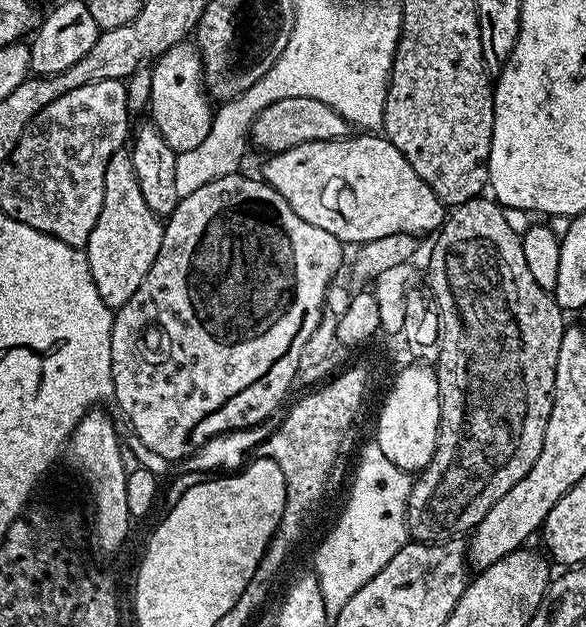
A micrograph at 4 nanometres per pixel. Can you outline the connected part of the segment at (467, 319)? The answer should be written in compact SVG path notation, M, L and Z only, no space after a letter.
M479 197L477 199L469 199L453 208L442 221L442 226L436 232L438 240L434 243L434 248L430 251L430 287L429 294L432 296L438 313L438 322L440 324L440 336L442 340L438 343L438 367L436 366L436 374L438 376L438 396L440 397L440 425L438 426L438 440L436 441L436 449L432 453L432 461L420 474L413 480L410 488L410 496L406 502L406 529L411 540L420 543L444 543L447 539L457 539L465 536L467 533L473 532L478 526L479 521L488 513L488 509L492 509L492 505L496 505L496 501L500 501L500 497L504 497L504 493L508 493L508 489L512 489L512 485L516 485L516 481L520 481L528 473L528 469L532 469L532 465L536 465L536 457L540 457L542 446L544 445L544 429L548 429L548 417L552 413L552 405L554 404L554 382L556 381L556 361L560 357L560 341L562 335L566 332L568 326L567 320L564 321L564 312L558 306L558 302L554 300L553 294L544 289L540 289L540 285L536 285L536 280L532 278L532 273L528 270L528 261L524 261L524 245L522 244L521 234L510 224L511 216L507 214L501 203L490 197Z

